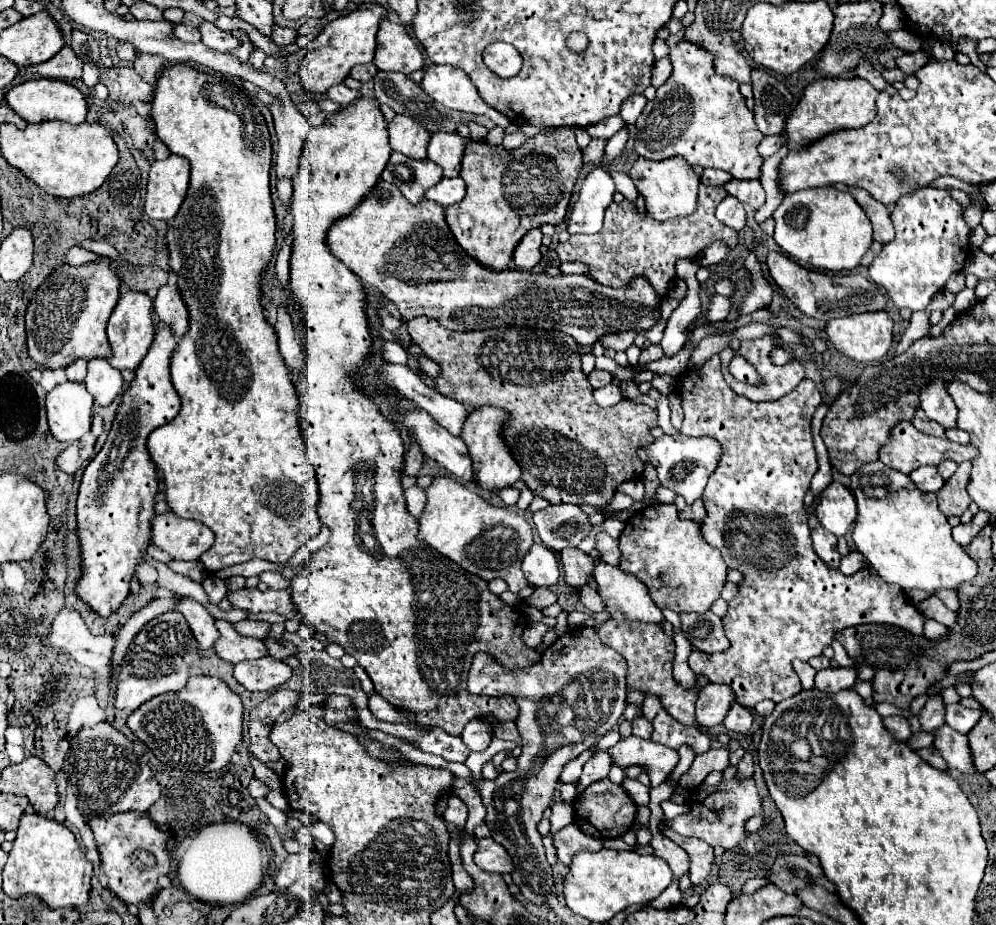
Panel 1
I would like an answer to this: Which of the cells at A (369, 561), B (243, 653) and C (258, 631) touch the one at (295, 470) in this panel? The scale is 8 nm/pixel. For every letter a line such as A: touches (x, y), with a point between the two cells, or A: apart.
A: touches (297, 408)
B: apart
C: apart

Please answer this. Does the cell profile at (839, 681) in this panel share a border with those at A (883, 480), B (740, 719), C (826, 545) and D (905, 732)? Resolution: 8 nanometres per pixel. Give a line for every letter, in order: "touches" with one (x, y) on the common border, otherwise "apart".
A: apart
B: apart
C: apart
D: apart

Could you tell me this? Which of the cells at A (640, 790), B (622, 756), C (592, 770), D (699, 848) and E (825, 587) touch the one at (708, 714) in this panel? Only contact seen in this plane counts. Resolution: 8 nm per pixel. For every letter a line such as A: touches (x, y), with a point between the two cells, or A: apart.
A: apart
B: apart
C: apart
D: apart
E: touches (727, 686)

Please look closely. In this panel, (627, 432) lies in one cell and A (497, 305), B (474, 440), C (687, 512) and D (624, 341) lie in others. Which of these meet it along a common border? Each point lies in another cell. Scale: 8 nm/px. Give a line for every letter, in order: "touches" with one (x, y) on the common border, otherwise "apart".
A: touches (497, 327)
B: touches (504, 436)
C: apart
D: apart

